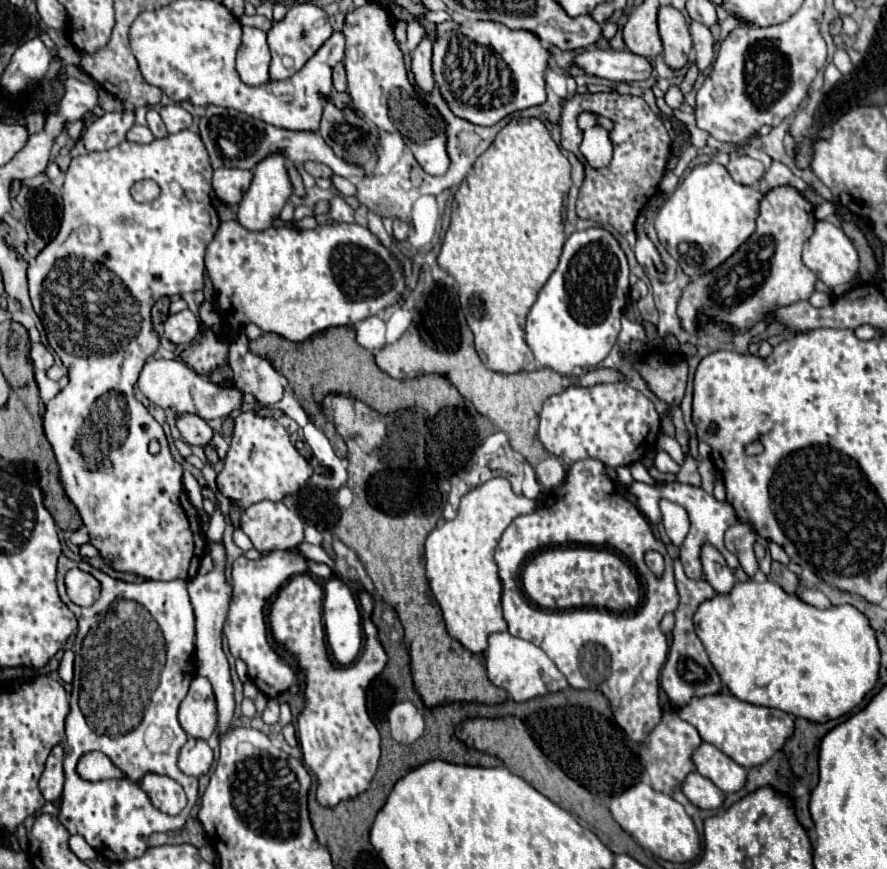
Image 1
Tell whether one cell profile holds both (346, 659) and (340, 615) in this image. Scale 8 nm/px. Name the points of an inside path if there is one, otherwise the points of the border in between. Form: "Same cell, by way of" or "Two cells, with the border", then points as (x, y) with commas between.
Same cell, by way of (336, 648)

